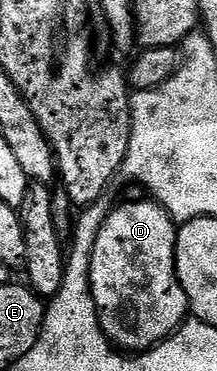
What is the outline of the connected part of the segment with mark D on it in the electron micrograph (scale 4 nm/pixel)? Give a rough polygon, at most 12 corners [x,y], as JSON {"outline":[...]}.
{"outline":[[156,201],[114,206],[89,288],[122,352],[169,338],[190,309],[178,224]]}

